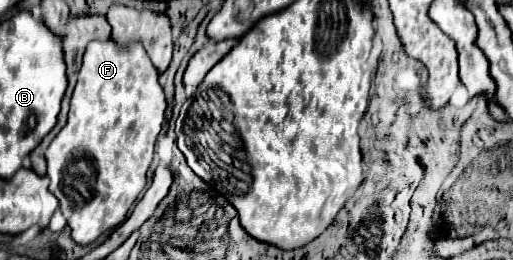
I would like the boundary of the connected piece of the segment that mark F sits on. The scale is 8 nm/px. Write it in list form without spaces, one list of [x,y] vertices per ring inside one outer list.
[[[108,38],[108,42],[90,42],[84,52],[78,84],[70,100],[68,122],[46,150],[50,192],[60,200],[62,212],[72,228],[72,238],[80,244],[90,244],[102,232],[118,226],[146,186],[146,172],[154,158],[154,144],[166,110],[158,76],[158,70],[154,70],[150,56],[140,42],[120,46]]]

